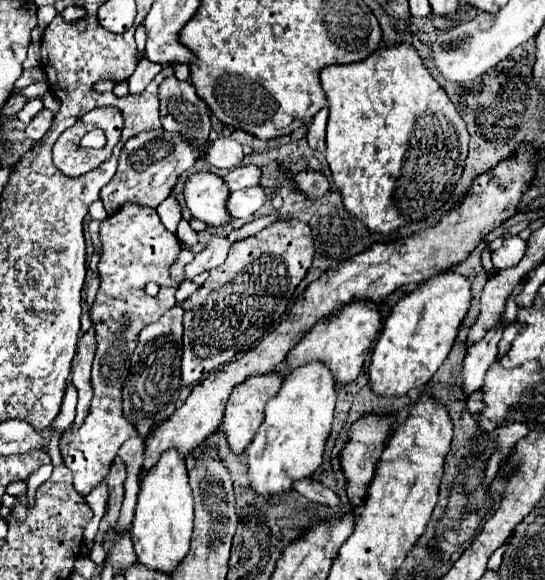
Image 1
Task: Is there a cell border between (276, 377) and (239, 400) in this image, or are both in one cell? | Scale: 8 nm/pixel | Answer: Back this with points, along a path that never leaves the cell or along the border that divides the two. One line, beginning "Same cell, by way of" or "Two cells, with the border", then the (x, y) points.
Same cell, by way of (257, 384)

